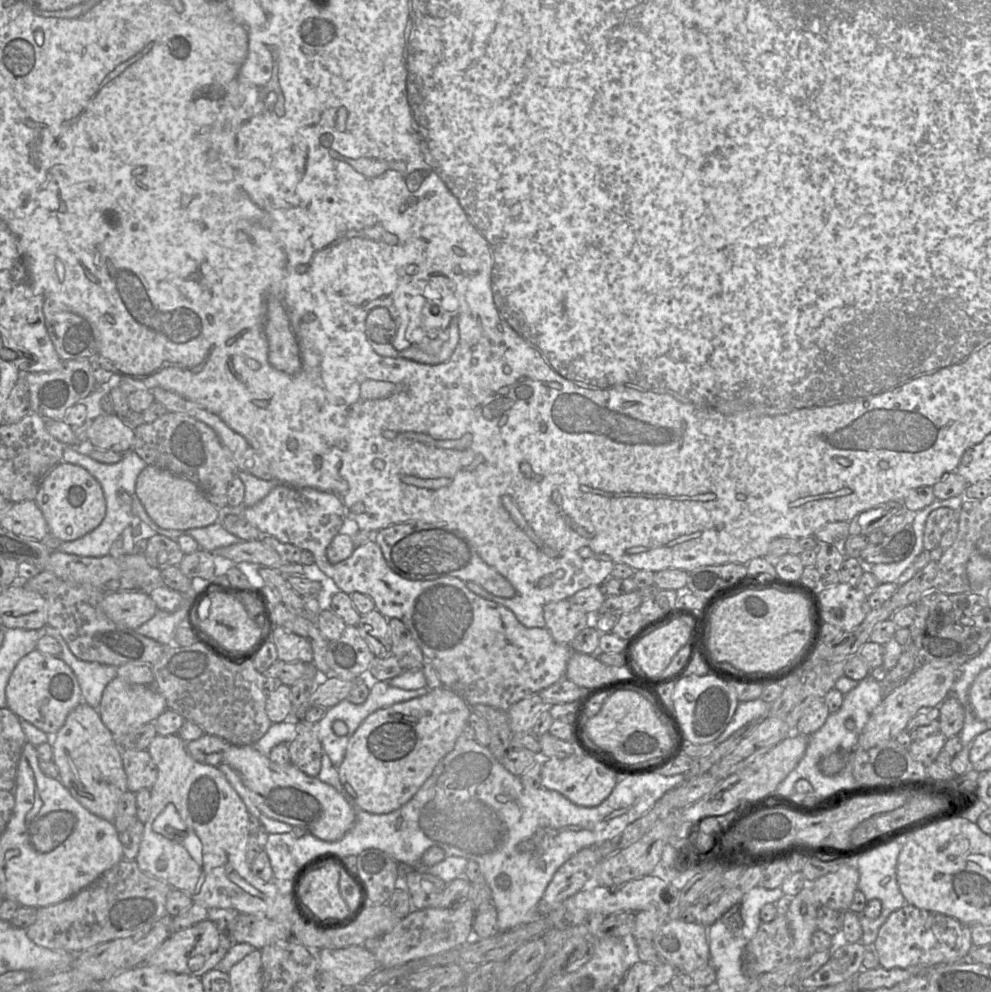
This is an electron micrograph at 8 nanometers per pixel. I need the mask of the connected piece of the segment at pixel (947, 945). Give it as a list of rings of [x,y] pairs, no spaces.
[[[905,904],[900,909],[892,912],[880,927],[873,947],[877,953],[880,966],[885,969],[892,969],[953,964],[968,959],[968,953],[974,946],[972,945],[970,926],[952,917]]]

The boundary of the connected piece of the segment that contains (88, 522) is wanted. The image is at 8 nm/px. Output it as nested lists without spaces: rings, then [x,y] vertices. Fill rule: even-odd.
[[[60,461],[40,483],[35,503],[41,510],[49,533],[61,541],[74,541],[94,530],[103,521],[106,514],[106,500],[100,483],[83,467]]]

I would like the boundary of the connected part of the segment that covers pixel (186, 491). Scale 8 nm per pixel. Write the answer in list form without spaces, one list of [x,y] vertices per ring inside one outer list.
[[[147,465],[136,480],[137,497],[148,516],[163,529],[187,530],[206,527],[217,521],[219,508],[193,482],[168,470]]]

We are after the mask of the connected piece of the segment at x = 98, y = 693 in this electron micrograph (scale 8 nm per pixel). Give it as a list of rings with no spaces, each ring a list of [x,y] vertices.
[[[45,625],[47,635],[55,638],[61,646],[59,658],[74,672],[82,692],[82,702],[98,709],[102,694],[107,684],[117,676],[117,667],[78,659],[69,649],[60,632],[50,625]]]

